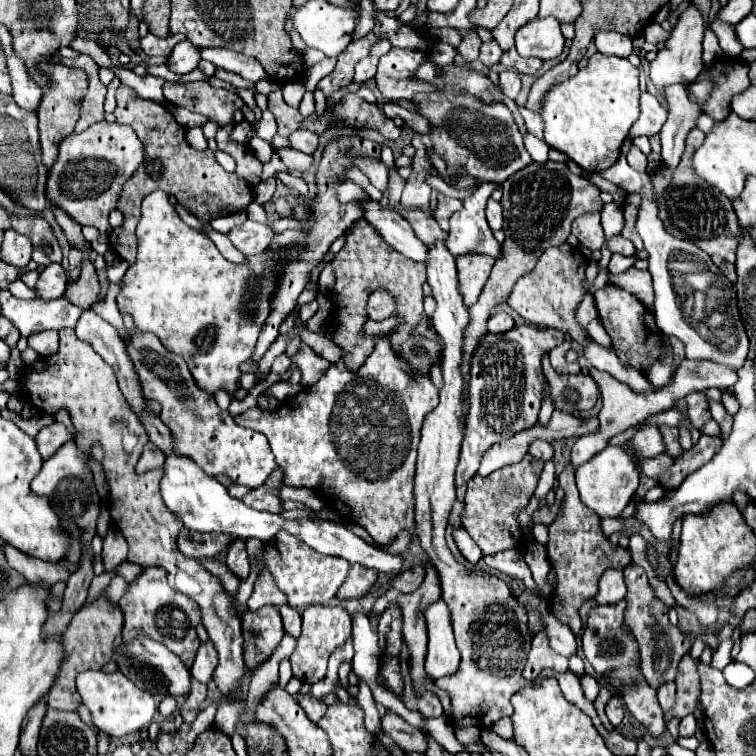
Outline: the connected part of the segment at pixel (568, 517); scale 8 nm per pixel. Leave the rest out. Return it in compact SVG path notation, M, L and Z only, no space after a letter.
M567 465L565 471L559 475L559 485L565 491L565 499L561 503L563 515L549 525L549 543L547 543L547 557L557 575L557 585L549 595L549 611L559 619L559 623L567 625L573 635L579 635L583 629L583 621L579 617L579 607L587 599L595 599L597 583L605 569L625 569L631 565L629 548L613 545L599 527L599 517L587 509L577 493L575 487L575 473L573 467Z

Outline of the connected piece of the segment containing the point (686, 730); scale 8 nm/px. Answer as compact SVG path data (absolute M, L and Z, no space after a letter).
M687 715L679 723L679 737L691 737L691 735L695 735L695 717Z

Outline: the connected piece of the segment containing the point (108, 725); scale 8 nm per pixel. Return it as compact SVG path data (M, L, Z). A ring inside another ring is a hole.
M83 671L75 679L77 691L81 695L83 705L91 711L93 725L107 733L109 737L123 737L135 731L141 731L145 725L151 723L157 707L155 699L147 691L139 691L121 671L103 673L103 671Z

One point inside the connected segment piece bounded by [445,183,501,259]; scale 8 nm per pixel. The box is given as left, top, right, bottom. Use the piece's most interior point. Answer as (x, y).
(469, 233)

